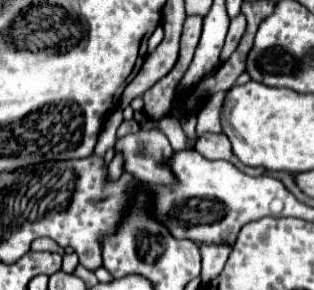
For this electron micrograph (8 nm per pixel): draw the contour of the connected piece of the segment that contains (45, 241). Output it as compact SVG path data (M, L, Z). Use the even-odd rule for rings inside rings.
M47 237L37 238L31 244L32 251L52 251L60 253L60 255L64 255L64 248L60 247L56 242Z

